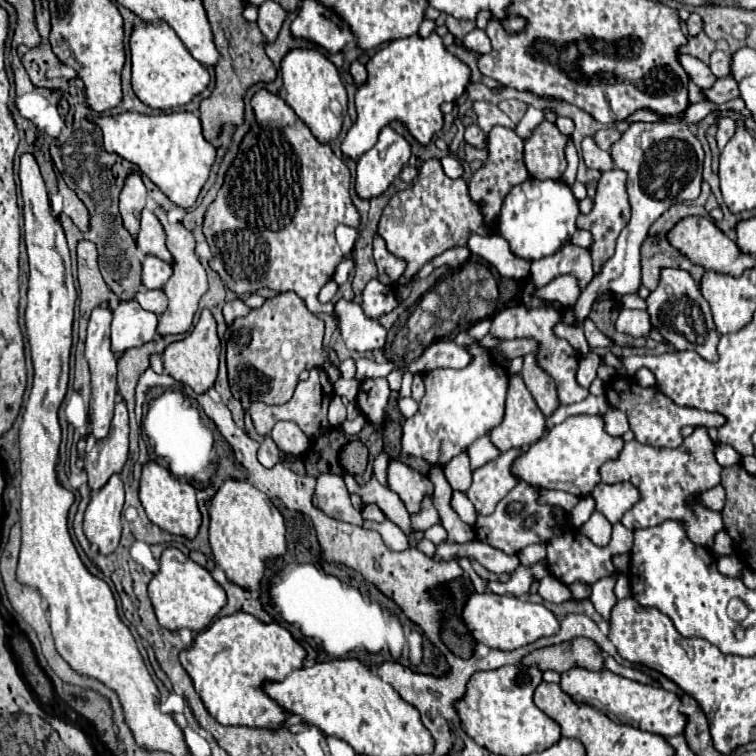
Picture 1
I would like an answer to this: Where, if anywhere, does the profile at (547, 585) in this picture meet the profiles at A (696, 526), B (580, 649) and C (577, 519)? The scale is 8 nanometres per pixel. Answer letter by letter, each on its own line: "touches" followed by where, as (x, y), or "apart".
A: apart
B: apart
C: apart

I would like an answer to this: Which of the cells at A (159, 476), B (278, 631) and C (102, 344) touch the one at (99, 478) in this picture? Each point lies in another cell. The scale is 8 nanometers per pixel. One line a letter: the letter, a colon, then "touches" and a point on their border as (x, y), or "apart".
A: apart
B: apart
C: touches (110, 422)

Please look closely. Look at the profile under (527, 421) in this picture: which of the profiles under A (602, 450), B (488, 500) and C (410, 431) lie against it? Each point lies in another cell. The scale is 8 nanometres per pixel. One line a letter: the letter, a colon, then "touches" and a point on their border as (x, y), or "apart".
A: touches (535, 442)
B: touches (513, 448)
C: touches (505, 405)

